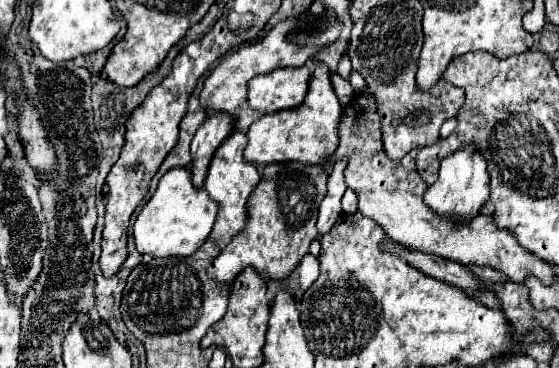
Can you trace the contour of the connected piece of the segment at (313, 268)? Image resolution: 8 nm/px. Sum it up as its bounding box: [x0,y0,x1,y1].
[295,253,319,302]

